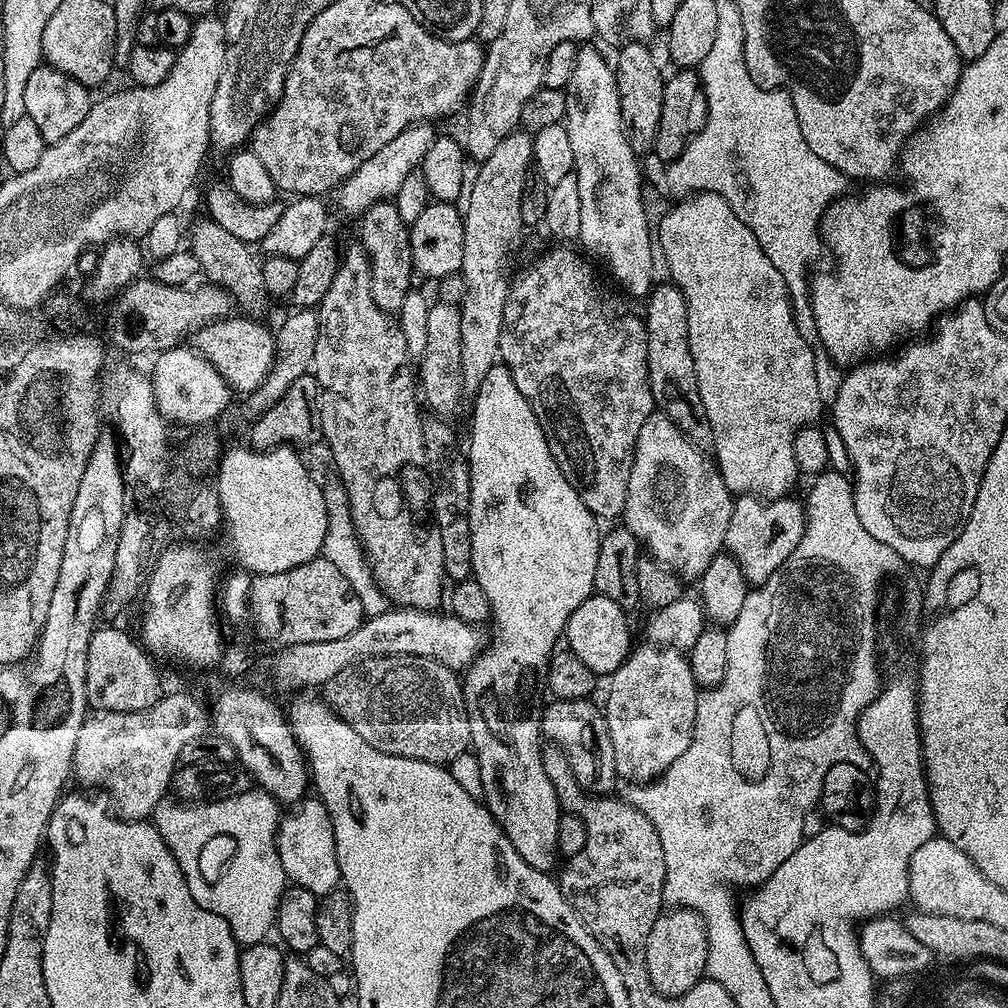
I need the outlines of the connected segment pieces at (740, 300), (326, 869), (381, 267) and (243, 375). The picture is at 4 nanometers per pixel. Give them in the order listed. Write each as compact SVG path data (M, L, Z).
M693 192L675 201L677 204L660 220L660 236L658 232L658 252L664 255L664 264L668 267L671 283L677 284L682 290L682 298L686 300L688 311L688 337L690 338L690 354L694 358L694 374L698 382L698 394L702 394L702 407L706 410L706 418L710 418L710 430L714 430L712 448L714 463L719 468L722 478L726 482L729 492L742 496L759 496L765 500L775 500L778 496L789 495L793 490L792 483L798 477L796 457L798 449L792 443L796 440L800 428L807 429L815 425L820 416L820 411L825 411L825 401L818 394L818 374L814 374L814 347L802 338L796 325L796 316L792 313L792 300L788 296L788 287L774 267L774 262L766 258L762 246L758 246L758 238L736 215L722 198L713 192Z
M319 798L299 800L281 815L276 826L275 846L281 869L295 887L310 890L317 898L341 887L334 826L326 806Z
M381 202L370 206L364 211L364 215L359 217L360 240L359 247L364 249L370 262L372 277L370 278L370 292L374 294L374 302L383 312L397 314L402 310L402 302L406 299L406 294L414 288L412 276L412 255L410 254L410 225L402 220L398 214L395 203Z
M233 314L225 319L215 320L206 328L198 329L194 334L194 347L197 352L208 357L214 370L218 370L218 374L222 374L224 381L232 387L233 393L251 394L266 378L264 364L269 364L268 352L276 355L276 341L268 344L269 336L274 334L271 327L259 324L256 321L259 319L240 315L242 316Z

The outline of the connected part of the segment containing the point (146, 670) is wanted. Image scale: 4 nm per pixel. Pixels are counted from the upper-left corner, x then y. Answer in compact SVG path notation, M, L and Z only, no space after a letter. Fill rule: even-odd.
M97 627L90 638L86 658L86 694L93 709L101 712L137 712L154 706L162 695L157 661L139 639L127 636L120 628Z

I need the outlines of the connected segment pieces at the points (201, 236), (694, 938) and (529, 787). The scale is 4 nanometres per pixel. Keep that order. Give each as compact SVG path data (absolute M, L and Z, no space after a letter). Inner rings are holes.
M203 218L192 228L192 233L187 233L186 244L194 257L198 258L200 271L203 279L210 284L217 284L224 288L228 295L232 297L247 313L260 314L266 301L264 283L262 282L261 257L256 256L257 249L251 244L242 242L242 238L234 238L234 234L222 230L210 218Z
M673 907L661 911L660 917L650 926L646 938L646 972L652 984L663 996L681 996L690 986L705 979L704 966L708 957L708 939L704 920L688 908Z
M542 740L480 742L474 749L484 787L482 800L496 819L496 825L506 834L506 838L510 838L514 850L518 850L520 857L531 868L551 873L558 864L556 847L562 809L559 798L554 794L554 786L550 786L550 778L546 778L541 751Z

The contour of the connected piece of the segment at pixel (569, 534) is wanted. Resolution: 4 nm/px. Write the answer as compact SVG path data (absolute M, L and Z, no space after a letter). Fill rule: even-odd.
M497 362L486 374L482 386L474 398L476 404L472 408L472 441L466 444L468 469L470 470L470 550L472 551L472 576L476 581L479 595L488 599L488 608L492 611L494 632L504 632L504 656L520 656L520 664L526 658L546 658L550 661L556 639L565 635L568 619L582 602L594 592L594 566L598 566L598 546L602 535L598 518L578 498L574 486L558 470L558 462L554 462L554 454L550 454L550 446L546 442L546 434L542 434L542 426L538 426L538 418L534 418L534 410L530 410L530 402L518 394L518 386L514 386L514 378L503 362Z

